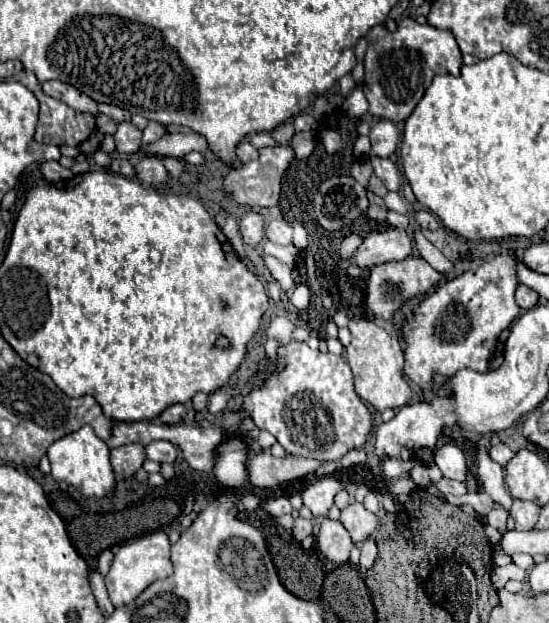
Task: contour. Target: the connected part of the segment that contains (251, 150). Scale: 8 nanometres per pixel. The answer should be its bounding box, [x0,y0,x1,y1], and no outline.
[238,138,260,162]

